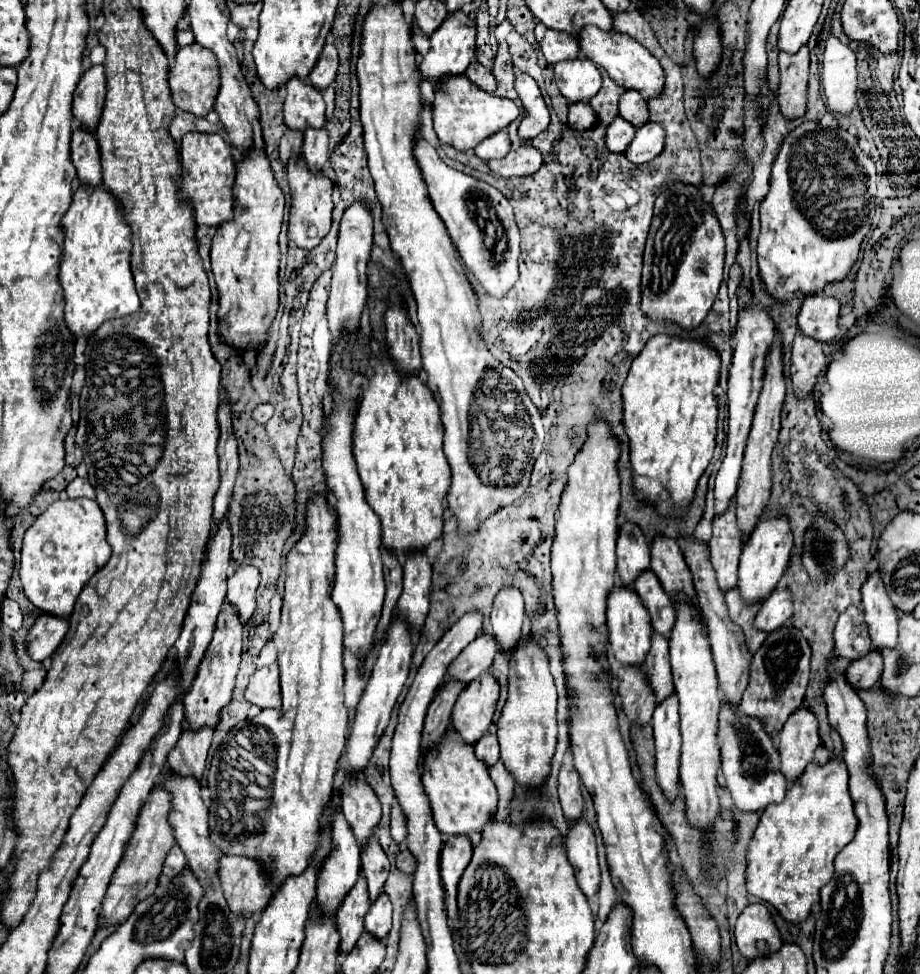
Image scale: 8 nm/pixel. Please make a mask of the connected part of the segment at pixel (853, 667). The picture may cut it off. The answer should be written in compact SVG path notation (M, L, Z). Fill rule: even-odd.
M871 650L865 658L859 658L847 668L847 682L853 690L869 690L873 688L883 670L883 658L877 650Z

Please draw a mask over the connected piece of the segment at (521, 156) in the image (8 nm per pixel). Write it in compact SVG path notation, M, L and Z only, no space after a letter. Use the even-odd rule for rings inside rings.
M523 144L523 146L515 148L515 150L511 150L501 160L491 160L489 162L493 174L499 174L503 178L535 174L541 164L543 164L543 156L541 156L539 148L529 146L529 144Z

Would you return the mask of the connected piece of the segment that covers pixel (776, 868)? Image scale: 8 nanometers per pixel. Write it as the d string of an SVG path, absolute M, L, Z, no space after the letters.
M831 758L825 766L809 764L803 776L787 790L785 800L763 810L749 842L747 892L773 904L791 924L799 924L811 914L813 904L819 902L819 890L833 876L835 856L855 836L857 816L847 780L847 768L837 758Z

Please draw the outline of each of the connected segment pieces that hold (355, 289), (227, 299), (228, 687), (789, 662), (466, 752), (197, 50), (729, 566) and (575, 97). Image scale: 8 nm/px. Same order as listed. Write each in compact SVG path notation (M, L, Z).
M353 202L343 218L339 228L339 244L337 244L337 260L333 266L333 280L331 280L331 294L327 302L327 318L333 334L333 344L341 338L341 326L355 328L359 324L361 312L365 308L367 298L367 262L373 246L373 216L367 210L365 202Z
M251 150L243 158L243 162L237 164L237 180L233 186L233 220L223 222L217 228L217 234L213 238L211 246L211 270L215 274L217 282L217 292L219 292L219 336L225 344L237 348L239 352L245 352L249 346L253 346L255 352L265 344L271 322L279 310L279 228L283 222L283 208L285 208L285 198L281 188L275 182L275 176L269 168L269 160L265 152Z
M225 604L225 608L221 610L221 614L217 618L213 642L209 644L209 650L207 650L205 658L201 660L201 666L197 670L193 686L189 688L187 696L183 698L185 720L187 720L189 730L199 730L205 726L215 728L219 724L221 710L225 706L229 706L231 696L233 696L233 688L235 688L235 676L239 670L239 662L241 662L241 632L243 632L243 626L241 626L233 606Z
M791 624L769 634L763 646L753 656L749 666L749 686L743 694L739 710L747 716L759 718L769 736L779 734L787 718L803 706L805 688L809 684L809 656L811 650L807 640Z
M449 728L447 734L443 736L443 742L435 746L435 750L427 752L421 782L431 802L433 822L441 834L471 838L475 834L481 834L483 826L493 820L497 812L497 790L493 780L489 778L487 766L493 766L497 762L499 762L499 742L497 736L493 734L485 734L475 744L473 754L473 746L461 742L459 734L455 734L455 730Z
M189 44L177 52L175 66L169 74L169 88L173 94L173 102L177 108L193 112L197 118L205 118L213 108L217 92L219 92L219 64L215 54L199 44Z
M731 502L729 510L721 518L713 520L709 556L719 590L723 590L723 594L733 590L737 586L737 564L741 556L741 534L735 522L735 502Z
M567 60L555 64L555 78L569 102L591 100L601 88L601 74L591 60Z

